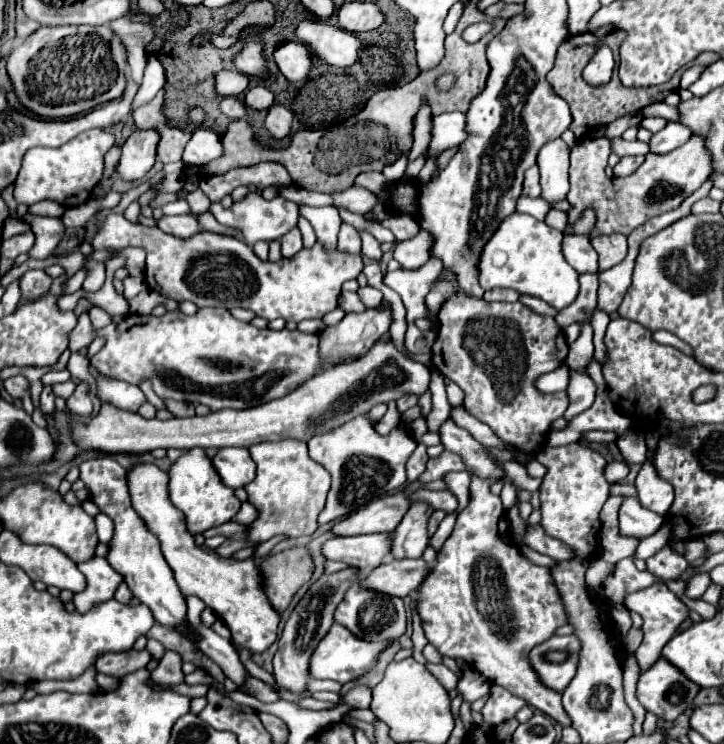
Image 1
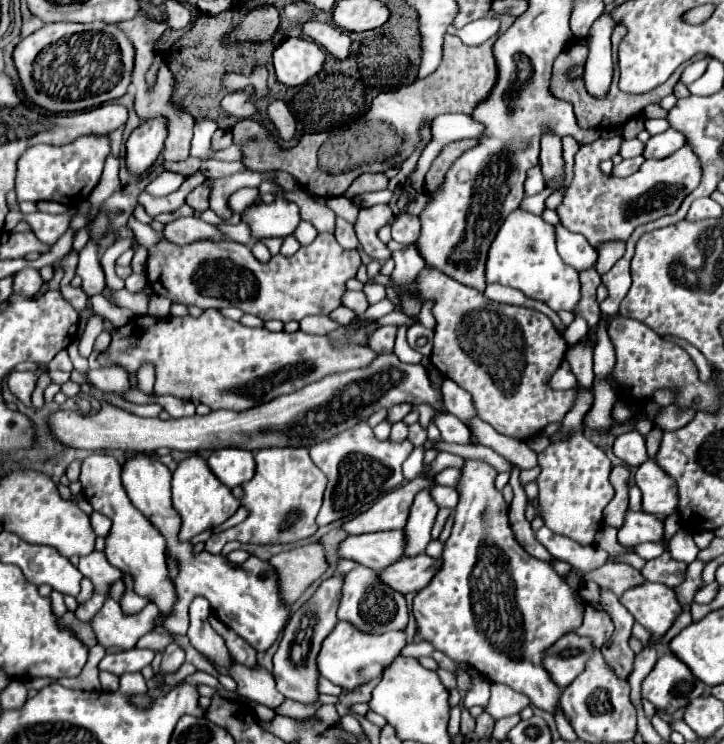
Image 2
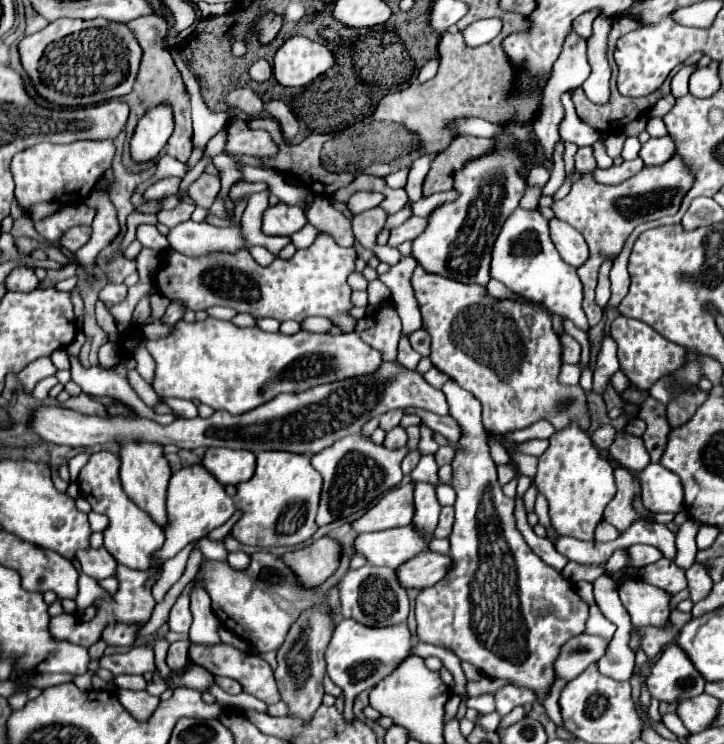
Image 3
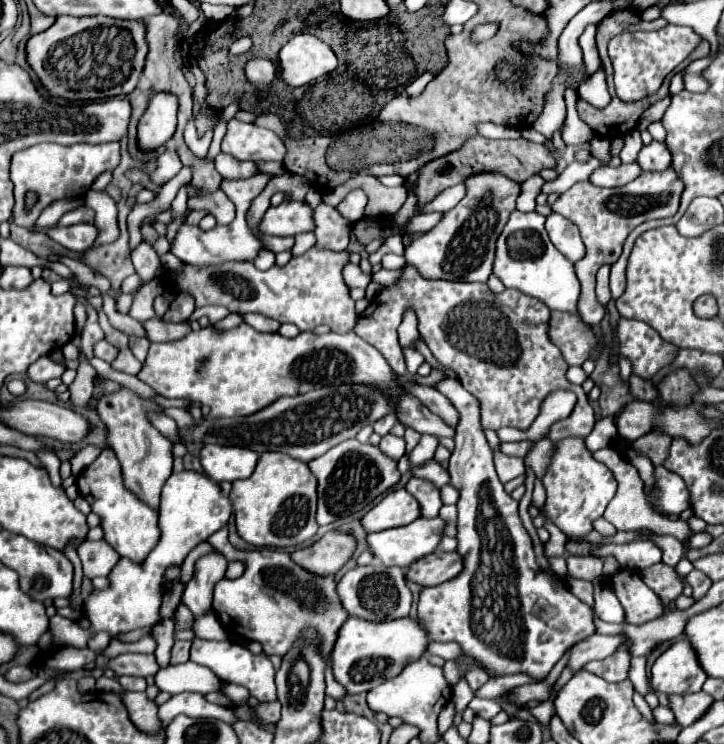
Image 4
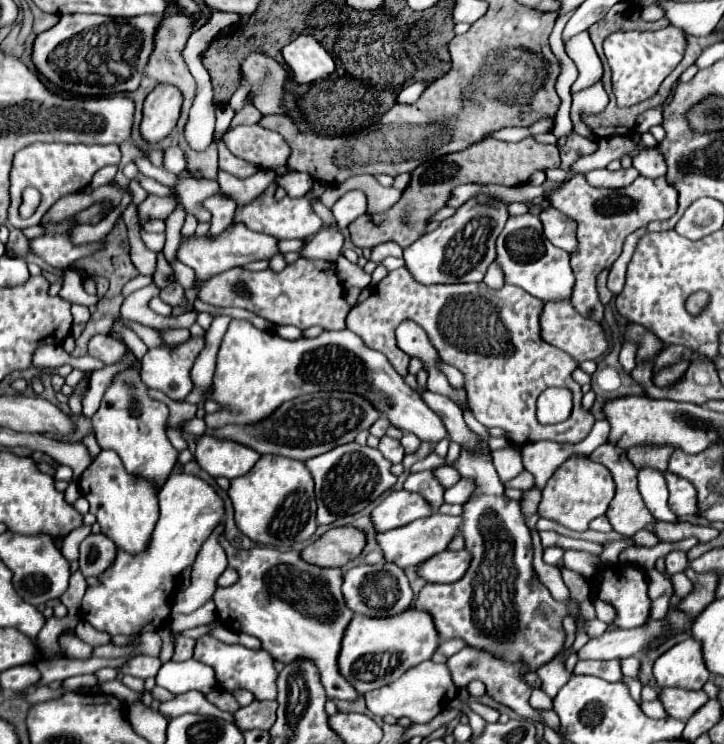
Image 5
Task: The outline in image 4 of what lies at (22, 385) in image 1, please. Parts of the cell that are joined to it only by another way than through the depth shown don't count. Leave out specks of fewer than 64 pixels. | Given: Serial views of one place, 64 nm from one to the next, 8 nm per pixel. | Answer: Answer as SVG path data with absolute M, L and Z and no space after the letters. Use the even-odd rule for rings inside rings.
M48 356L38 358L30 368L28 368L28 380L32 382L46 382L50 378L60 378L64 372L62 366L56 366L56 362L52 362Z

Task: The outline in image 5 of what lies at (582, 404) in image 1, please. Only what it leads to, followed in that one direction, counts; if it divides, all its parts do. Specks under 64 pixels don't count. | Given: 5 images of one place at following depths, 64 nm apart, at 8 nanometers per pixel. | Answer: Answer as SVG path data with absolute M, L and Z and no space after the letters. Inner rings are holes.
M576 454L570 456L566 462L562 462L550 476L546 488L542 490L542 502L538 506L538 514L540 518L554 520L568 530L586 532L588 524L606 512L610 500L614 498L614 492L616 484L612 482L610 470L598 462L592 462L584 454Z

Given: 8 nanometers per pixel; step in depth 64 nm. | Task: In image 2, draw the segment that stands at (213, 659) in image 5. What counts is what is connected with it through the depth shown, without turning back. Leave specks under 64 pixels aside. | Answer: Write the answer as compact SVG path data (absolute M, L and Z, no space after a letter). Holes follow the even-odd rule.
M234 662L228 672L218 668L220 674L230 674L238 682L238 694L244 698L250 698L258 704L264 704L268 708L278 708L284 702L284 696L276 690L274 678L270 672L266 672L262 666L250 670L238 662Z

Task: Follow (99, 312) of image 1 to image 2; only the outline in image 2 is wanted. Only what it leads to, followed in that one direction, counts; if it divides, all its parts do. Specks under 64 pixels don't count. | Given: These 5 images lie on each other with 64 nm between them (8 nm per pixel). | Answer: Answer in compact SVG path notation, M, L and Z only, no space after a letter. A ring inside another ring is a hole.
M94 312L94 314L88 318L88 324L86 324L86 328L84 328L84 332L82 332L82 338L80 338L80 344L78 344L78 350L80 350L80 354L82 354L84 358L88 358L88 356L92 354L94 340L96 340L96 336L98 336L102 330L104 330L104 318Z

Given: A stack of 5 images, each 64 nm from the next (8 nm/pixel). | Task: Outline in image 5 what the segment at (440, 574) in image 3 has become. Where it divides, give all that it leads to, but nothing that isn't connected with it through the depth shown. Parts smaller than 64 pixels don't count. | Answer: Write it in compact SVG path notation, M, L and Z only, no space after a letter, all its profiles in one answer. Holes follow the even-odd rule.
M444 550L436 554L436 558L428 558L428 562L422 562L416 572L420 578L432 584L456 582L464 576L468 564L470 564L470 554L466 550L460 552Z

